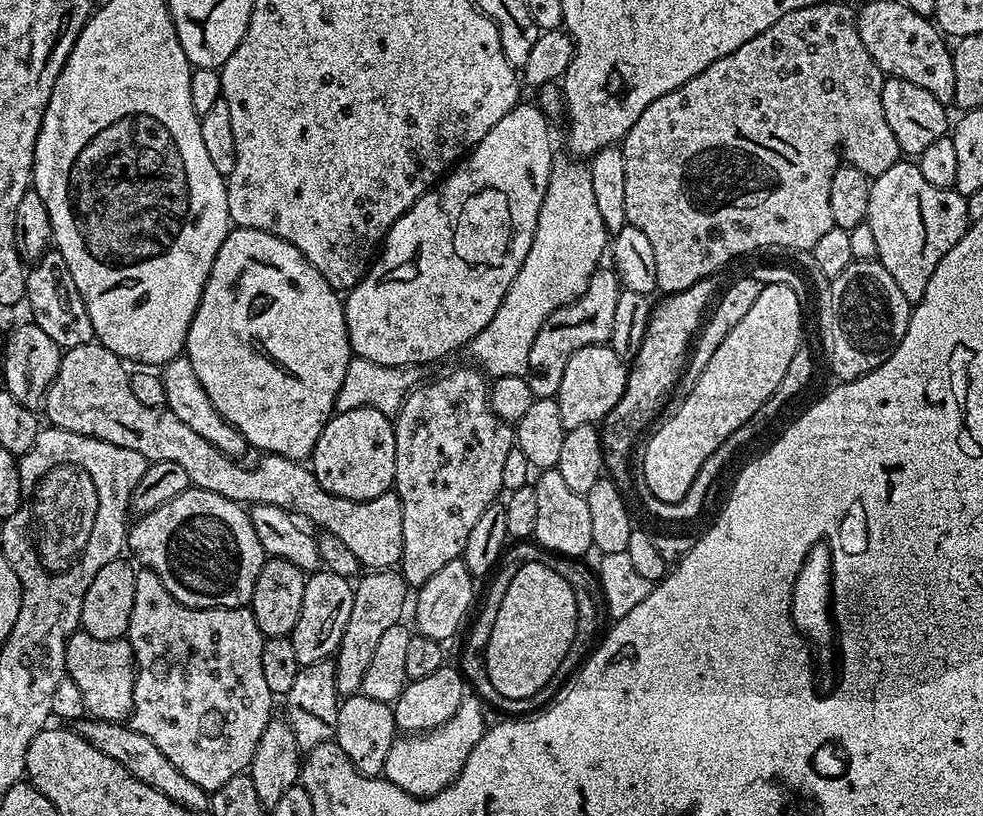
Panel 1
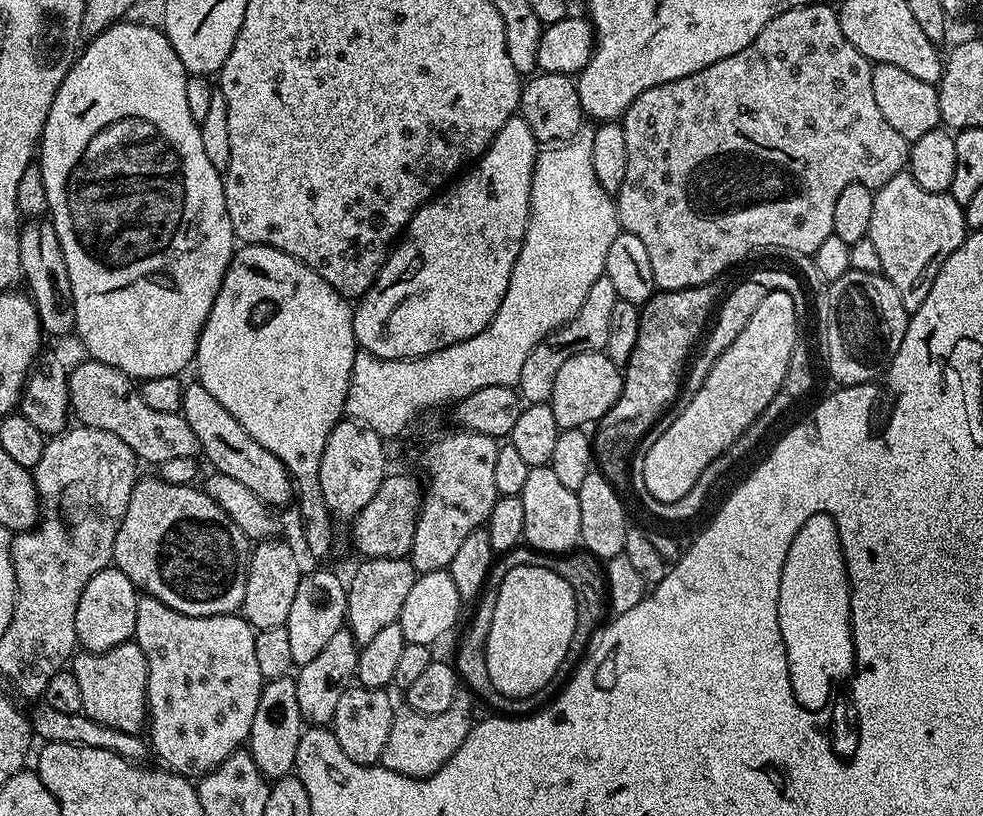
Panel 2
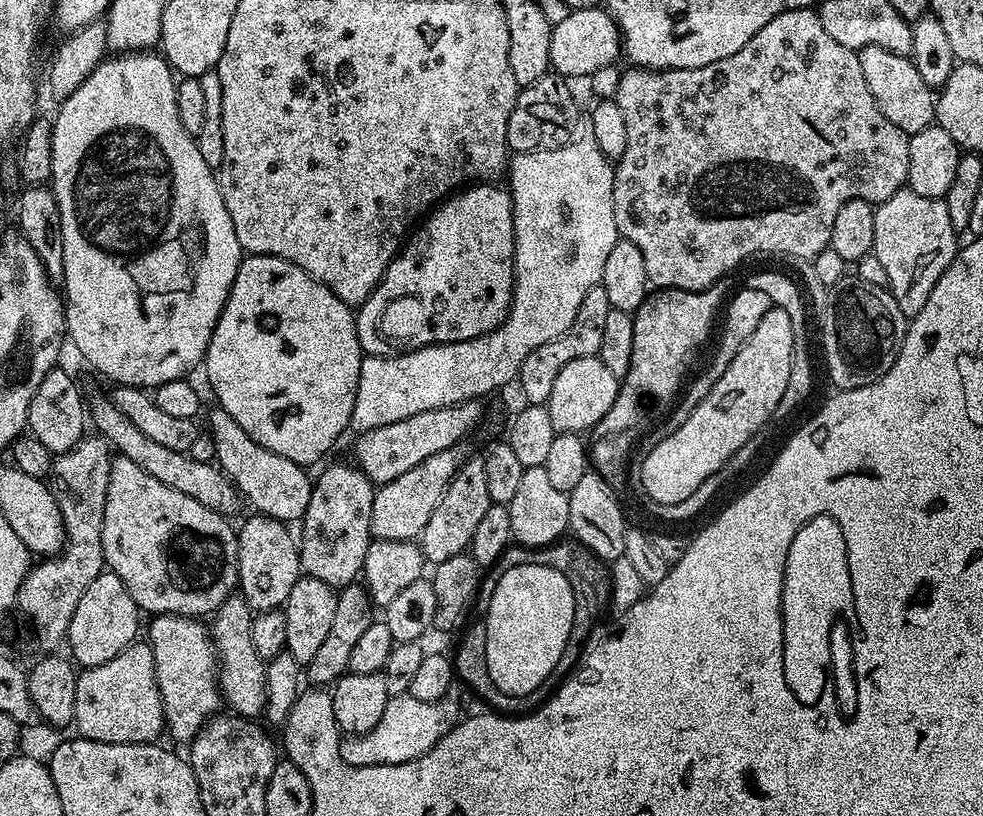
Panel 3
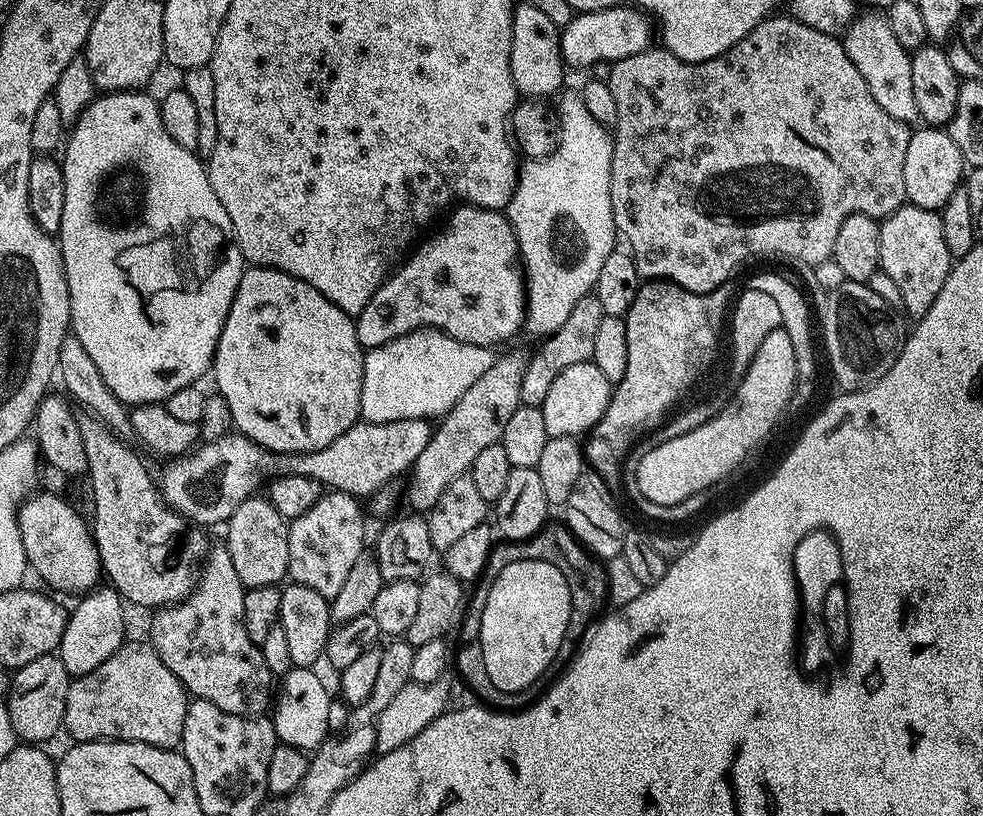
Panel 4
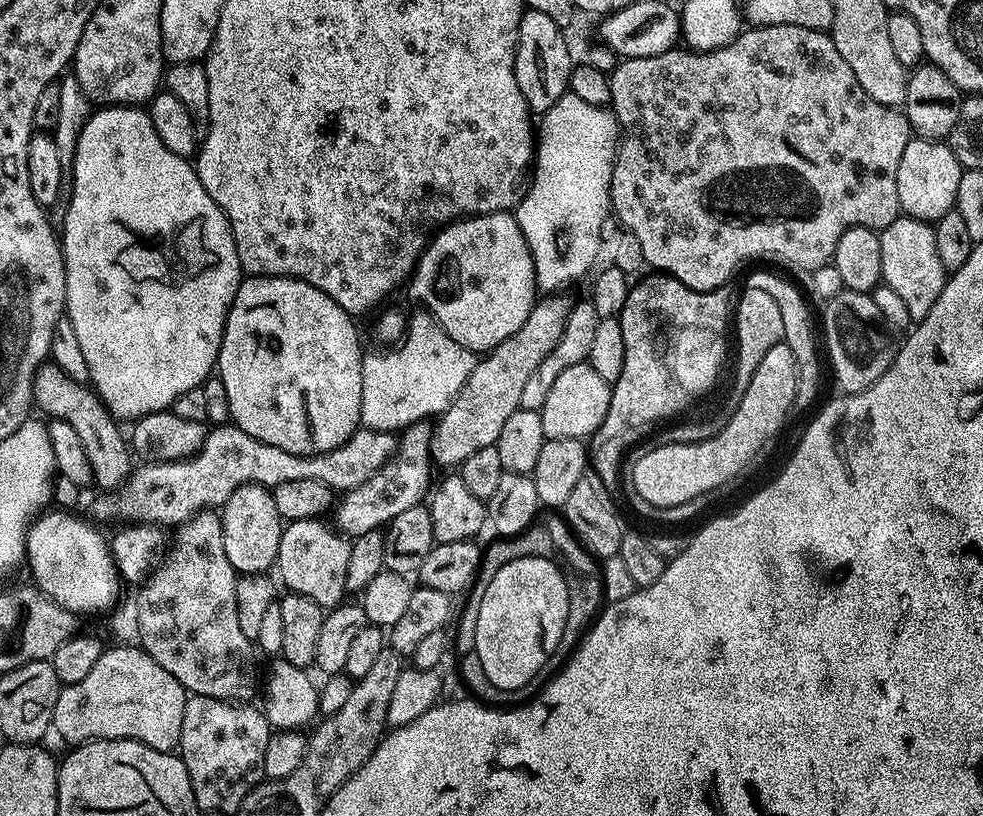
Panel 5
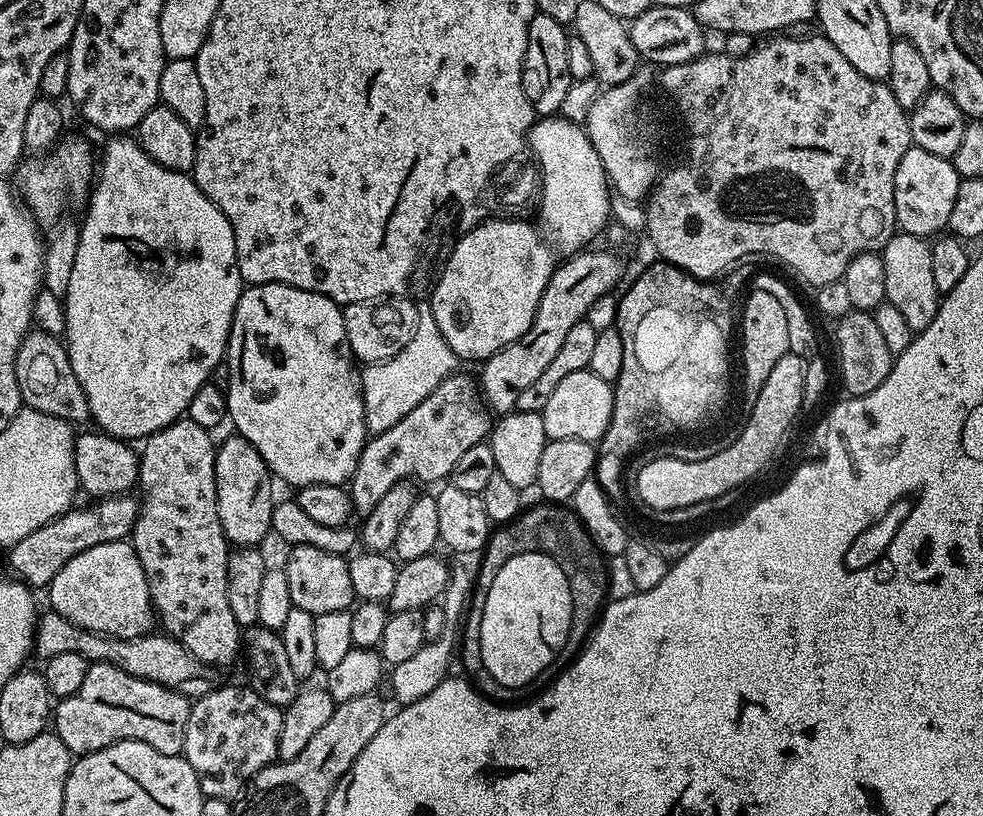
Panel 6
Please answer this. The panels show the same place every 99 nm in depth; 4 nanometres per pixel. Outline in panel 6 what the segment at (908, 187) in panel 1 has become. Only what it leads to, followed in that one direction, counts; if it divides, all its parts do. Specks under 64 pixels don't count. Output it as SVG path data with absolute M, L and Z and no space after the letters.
M897 231L891 236L882 249L886 266L884 299L887 303L897 307L914 334L926 330L926 326L930 326L930 322L934 322L940 309L942 294L938 290L938 286L934 286L934 274L932 273L932 263L930 263L931 253L931 243L925 237L901 231Z

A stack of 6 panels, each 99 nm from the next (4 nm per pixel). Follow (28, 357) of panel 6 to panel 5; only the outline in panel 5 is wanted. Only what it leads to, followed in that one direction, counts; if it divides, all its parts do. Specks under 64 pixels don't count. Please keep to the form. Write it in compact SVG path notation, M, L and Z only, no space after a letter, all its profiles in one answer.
M45 362L33 374L30 387L32 403L37 409L40 407L45 412L43 413L45 417L61 420L69 426L74 426L84 447L84 453L92 466L95 483L97 485L100 483L99 487L104 490L120 487L128 479L134 467L134 460L130 455L130 444L125 433L124 436L120 433L121 425L116 417L110 415L108 407L100 401L95 391L87 383L70 378L70 374L66 374L57 364L51 362Z

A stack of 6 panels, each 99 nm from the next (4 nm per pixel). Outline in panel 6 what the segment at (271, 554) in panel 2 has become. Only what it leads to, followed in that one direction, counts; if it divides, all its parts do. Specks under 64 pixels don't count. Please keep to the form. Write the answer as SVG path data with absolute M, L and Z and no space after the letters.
M239 434L231 435L224 441L219 441L216 449L218 518L222 522L222 530L229 545L251 548L263 545L263 540L272 532L274 477L269 472L262 454L254 450L248 439Z

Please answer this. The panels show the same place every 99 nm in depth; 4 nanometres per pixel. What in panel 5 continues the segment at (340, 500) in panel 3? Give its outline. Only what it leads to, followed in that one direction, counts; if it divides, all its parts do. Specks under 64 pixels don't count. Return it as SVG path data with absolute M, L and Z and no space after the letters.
M319 519L291 521L280 535L274 568L280 571L280 580L288 592L310 598L310 602L318 602L320 608L331 610L348 592L346 570L350 566L352 545L338 532L320 523L324 522Z

